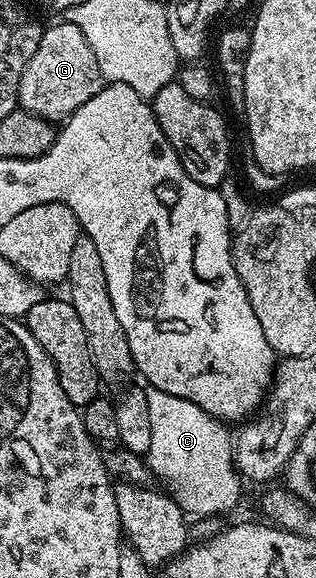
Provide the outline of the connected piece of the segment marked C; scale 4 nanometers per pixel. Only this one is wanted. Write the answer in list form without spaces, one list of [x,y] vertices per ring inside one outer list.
[[[151,387],[145,389],[145,394],[148,422],[152,422],[152,442],[148,442],[144,459],[151,473],[167,484],[165,487],[173,493],[183,513],[210,516],[213,512],[228,511],[237,502],[243,484],[234,467],[232,432],[226,429],[229,427],[200,410],[200,406],[176,398],[176,394],[164,394],[164,390]]]

